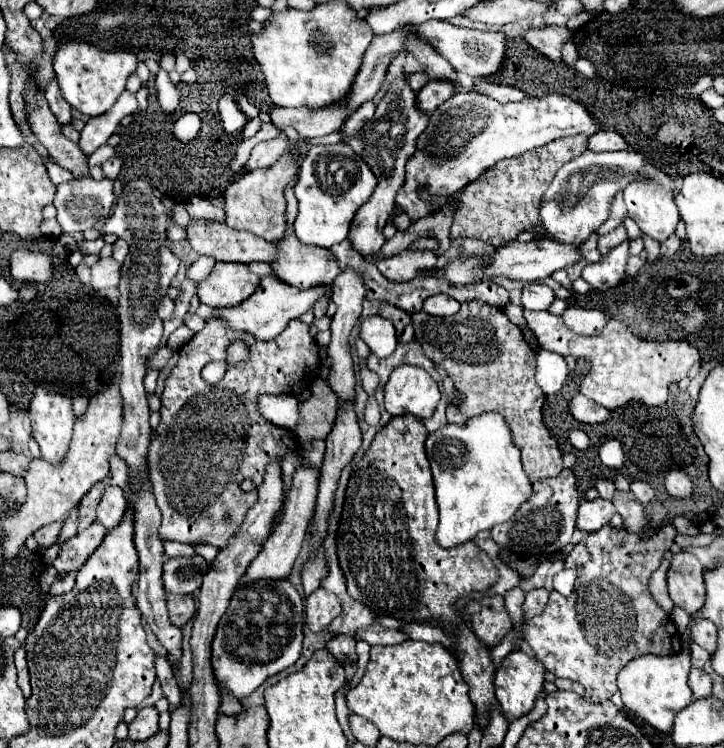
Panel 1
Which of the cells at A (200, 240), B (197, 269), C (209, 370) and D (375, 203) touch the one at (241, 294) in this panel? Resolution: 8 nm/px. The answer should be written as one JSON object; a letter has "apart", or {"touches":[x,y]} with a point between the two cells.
{"A":{"touches":[233,262]},"B":{"touches":[209,272]},"C":"apart","D":"apart"}

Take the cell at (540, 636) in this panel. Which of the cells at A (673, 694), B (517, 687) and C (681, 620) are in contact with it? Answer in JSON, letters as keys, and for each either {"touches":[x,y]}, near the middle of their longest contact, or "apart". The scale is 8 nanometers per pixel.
{"A":{"touches":[642,656]},"B":{"touches":[541,662]},"C":{"touches":[674,624]}}

